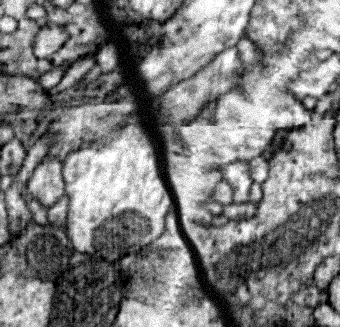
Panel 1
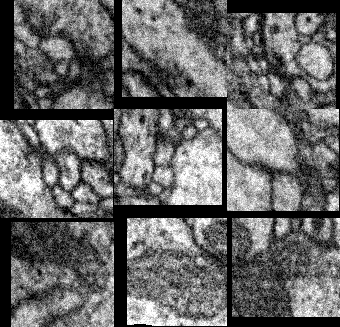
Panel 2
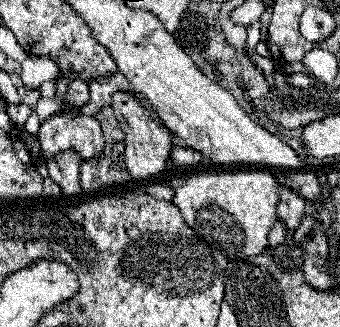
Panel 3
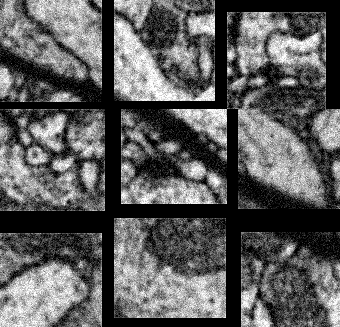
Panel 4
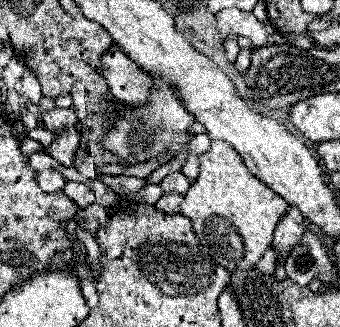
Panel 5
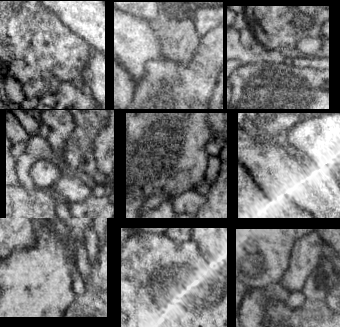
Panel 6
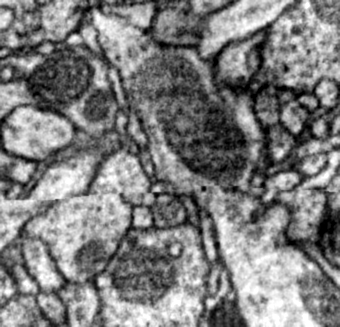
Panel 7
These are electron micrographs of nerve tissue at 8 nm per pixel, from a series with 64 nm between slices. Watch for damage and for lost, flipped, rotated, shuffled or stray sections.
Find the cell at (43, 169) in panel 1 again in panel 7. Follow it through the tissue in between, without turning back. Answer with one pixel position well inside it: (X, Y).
(39, 265)

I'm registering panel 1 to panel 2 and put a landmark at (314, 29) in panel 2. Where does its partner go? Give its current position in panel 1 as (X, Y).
(52, 6)

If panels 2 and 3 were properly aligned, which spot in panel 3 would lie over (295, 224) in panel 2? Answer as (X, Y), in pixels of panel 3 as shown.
(290, 225)

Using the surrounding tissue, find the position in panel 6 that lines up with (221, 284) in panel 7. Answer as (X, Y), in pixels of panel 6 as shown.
(91, 279)

